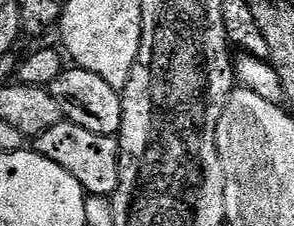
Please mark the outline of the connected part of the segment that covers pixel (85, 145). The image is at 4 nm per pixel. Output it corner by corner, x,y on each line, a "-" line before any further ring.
62,119
51,125
51,129
37,135
35,143
37,154
55,161
55,165
66,169
90,196
109,197
116,191
119,185
120,142
114,136
91,133
83,129
83,125
75,125
69,120

